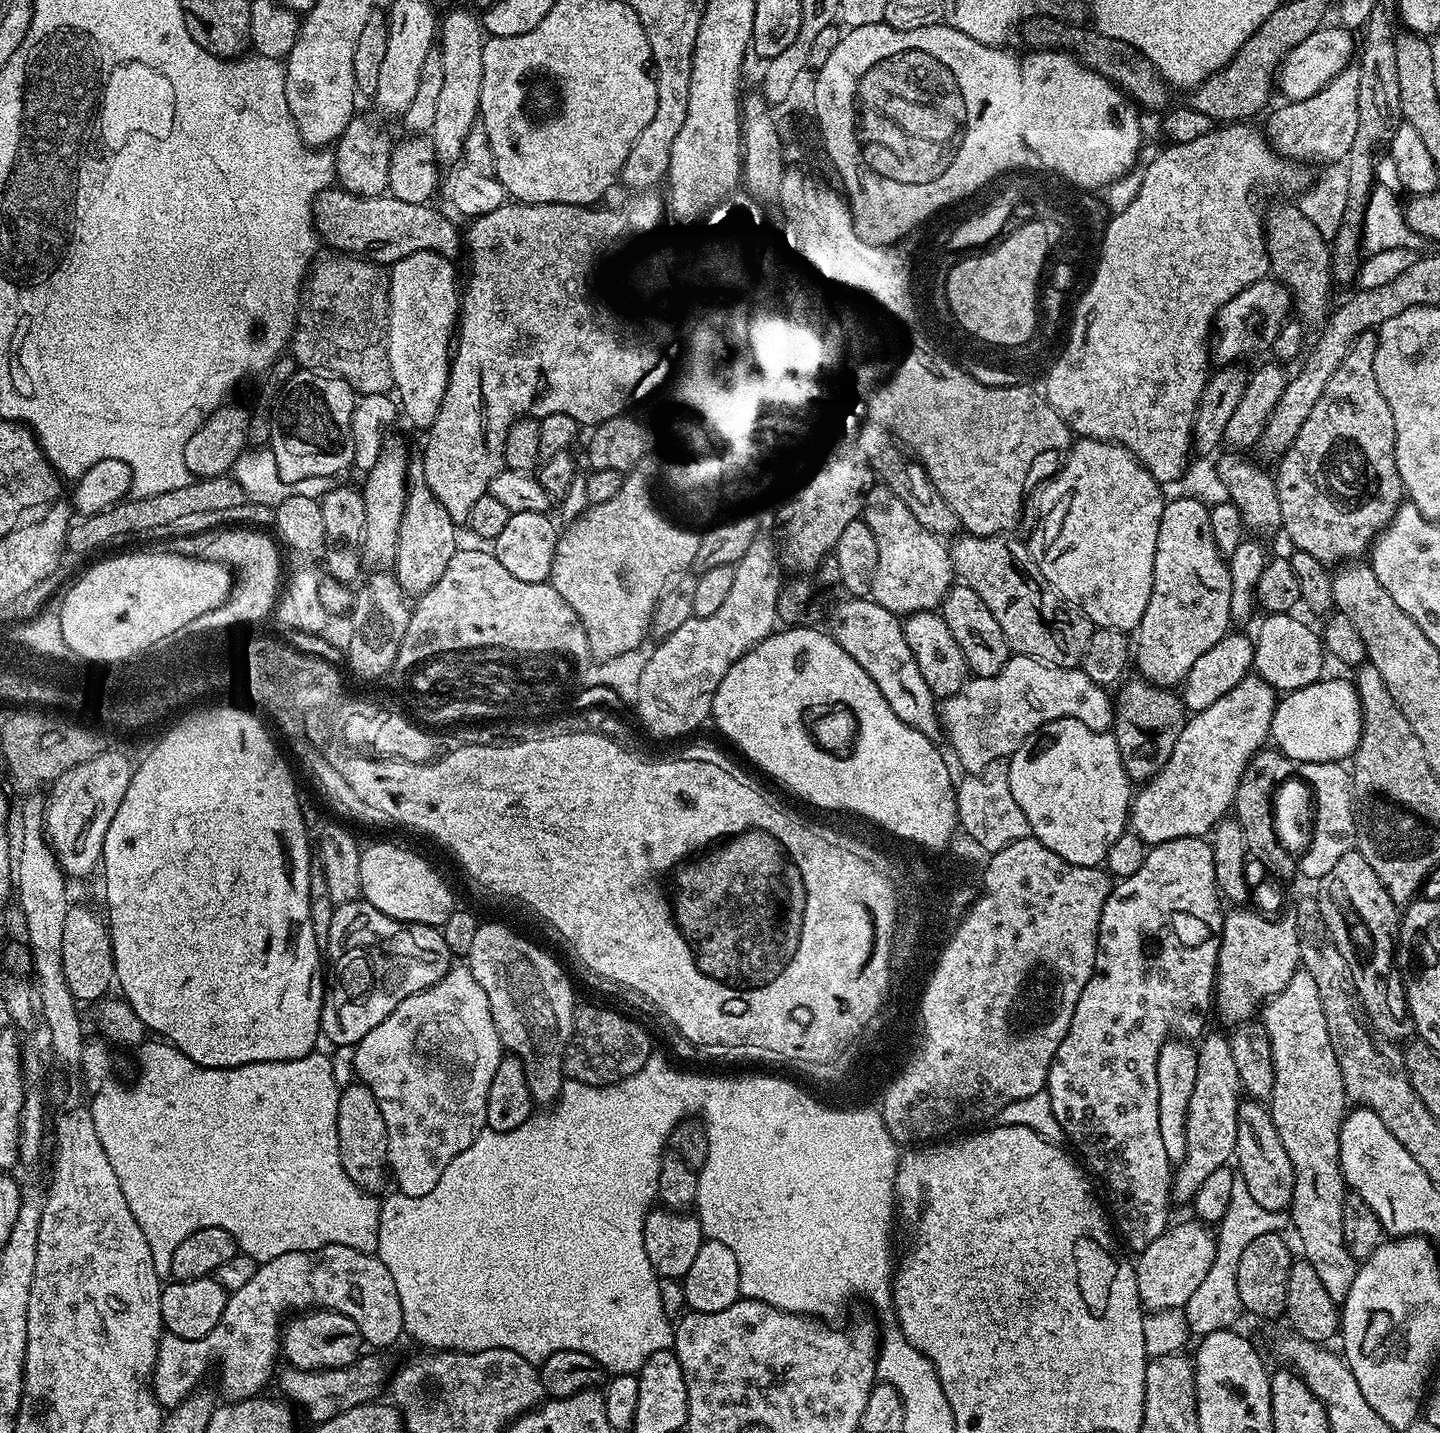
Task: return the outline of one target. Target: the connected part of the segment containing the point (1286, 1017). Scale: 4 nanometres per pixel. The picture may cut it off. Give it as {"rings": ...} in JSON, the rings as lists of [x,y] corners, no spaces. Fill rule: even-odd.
{"rings":[[[1297,970],[1286,990],[1263,1005],[1262,1022],[1268,1031],[1274,1058],[1272,1121],[1296,1171],[1290,1224],[1300,1235],[1303,1259],[1314,1266],[1330,1298],[1342,1302],[1346,1294],[1350,1294],[1350,1286],[1354,1286],[1358,1262],[1350,1250],[1346,1250],[1342,1234],[1346,1185],[1340,1165],[1340,1127],[1344,1125],[1346,1097],[1342,1070],[1334,1046],[1330,1046],[1330,1030],[1326,1030],[1323,997],[1314,974]]]}

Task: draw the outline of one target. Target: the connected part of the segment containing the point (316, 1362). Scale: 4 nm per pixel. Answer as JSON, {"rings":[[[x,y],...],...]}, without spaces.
{"rings":[[[317,1308],[296,1314],[282,1328],[282,1356],[293,1368],[318,1372],[322,1368],[345,1368],[359,1360],[366,1348],[366,1341],[358,1326],[346,1314]]]}

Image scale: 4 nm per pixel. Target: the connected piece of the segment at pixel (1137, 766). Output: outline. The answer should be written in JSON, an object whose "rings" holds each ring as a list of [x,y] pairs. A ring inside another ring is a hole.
{"rings":[[[1147,678],[1135,679],[1125,679],[1119,685],[1120,693],[1115,693],[1114,735],[1129,779],[1147,782],[1164,769],[1170,754],[1174,754],[1174,742],[1178,742],[1178,734],[1182,734],[1189,713],[1183,699],[1177,693],[1175,696],[1171,687],[1154,684]]]}

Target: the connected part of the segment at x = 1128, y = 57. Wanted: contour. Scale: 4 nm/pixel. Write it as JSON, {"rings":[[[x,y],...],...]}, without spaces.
{"rings":[[[1035,16],[1024,21],[1022,33],[1029,40],[1029,45],[1040,50],[1067,50],[1080,57],[1089,68],[1103,74],[1113,84],[1120,87],[1123,92],[1141,109],[1169,107],[1168,92],[1170,85],[1156,67],[1153,66],[1147,57],[1134,46],[1122,42],[1118,38],[1103,36],[1102,33],[1093,30],[1091,27],[1079,28],[1076,24],[1064,24],[1063,19],[1054,16]]]}

